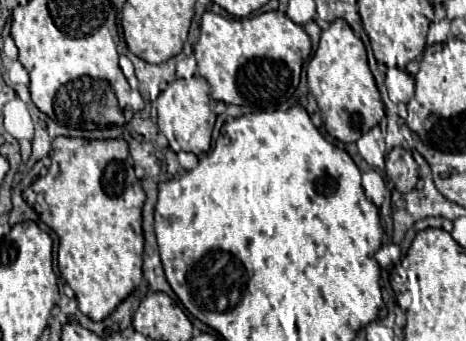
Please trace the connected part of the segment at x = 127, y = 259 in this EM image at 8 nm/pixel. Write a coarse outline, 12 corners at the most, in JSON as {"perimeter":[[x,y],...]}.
{"perimeter":[[123,138],[53,140],[23,192],[97,322],[141,284]]}

